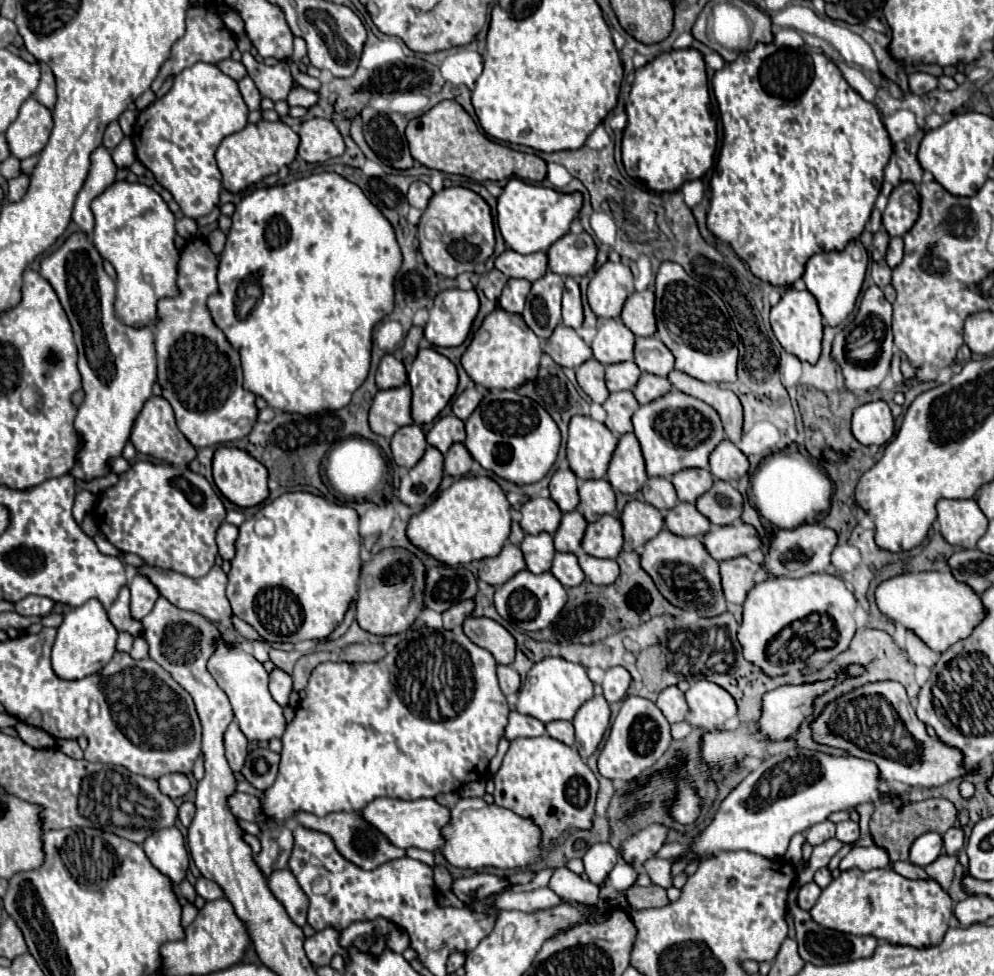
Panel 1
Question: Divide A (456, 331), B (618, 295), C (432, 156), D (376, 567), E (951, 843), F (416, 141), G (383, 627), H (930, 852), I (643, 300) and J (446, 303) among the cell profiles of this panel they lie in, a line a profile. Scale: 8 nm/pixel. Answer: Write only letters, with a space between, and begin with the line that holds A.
A J
B
C F
D G
E
H
I

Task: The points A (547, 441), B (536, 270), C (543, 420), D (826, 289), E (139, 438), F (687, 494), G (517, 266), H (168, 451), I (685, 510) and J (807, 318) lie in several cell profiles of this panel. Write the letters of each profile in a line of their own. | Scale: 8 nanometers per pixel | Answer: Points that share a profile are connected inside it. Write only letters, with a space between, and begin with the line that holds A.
A C
B G
D
E H
F
I
J

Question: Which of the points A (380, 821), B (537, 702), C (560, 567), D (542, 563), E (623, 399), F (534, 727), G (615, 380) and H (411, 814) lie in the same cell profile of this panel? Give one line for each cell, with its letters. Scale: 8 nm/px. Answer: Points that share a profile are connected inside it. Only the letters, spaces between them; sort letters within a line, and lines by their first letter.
A H
B
C
D
E
F
G

